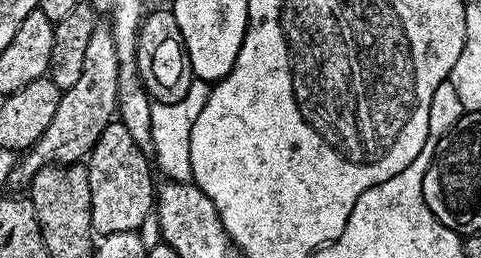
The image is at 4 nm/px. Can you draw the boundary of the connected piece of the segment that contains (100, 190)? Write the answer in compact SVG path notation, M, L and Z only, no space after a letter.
M117 119L110 121L100 139L96 139L88 158L88 179L92 191L90 228L95 234L133 233L151 217L156 205L156 180L150 174L152 161L148 153L146 158L146 153L147 150L132 139L128 127Z

